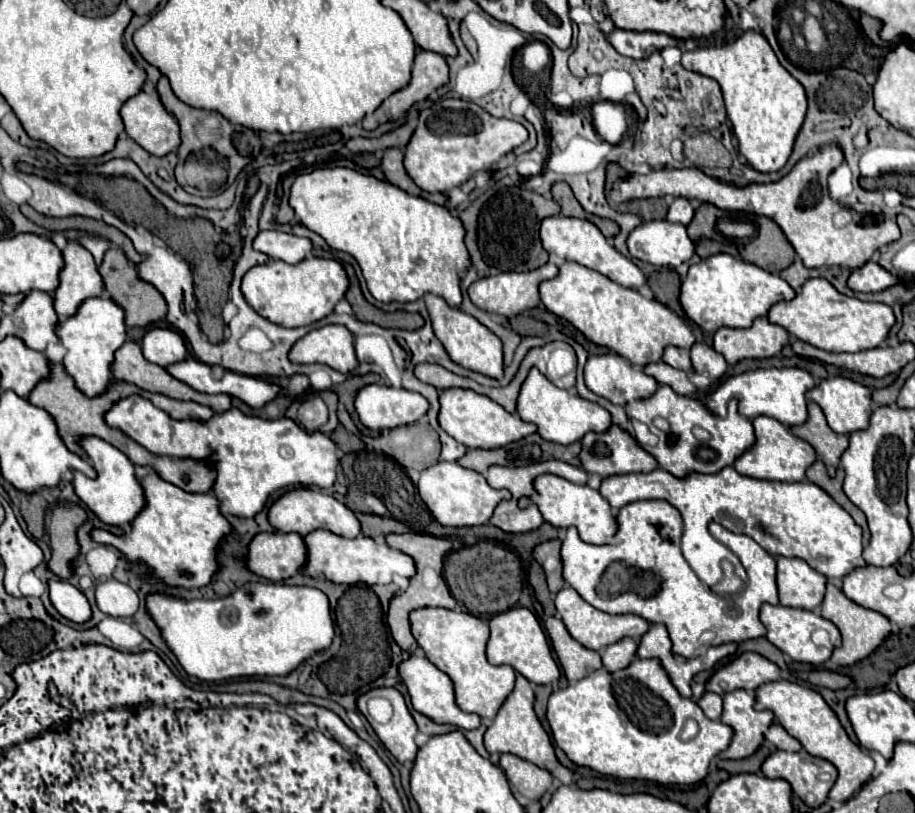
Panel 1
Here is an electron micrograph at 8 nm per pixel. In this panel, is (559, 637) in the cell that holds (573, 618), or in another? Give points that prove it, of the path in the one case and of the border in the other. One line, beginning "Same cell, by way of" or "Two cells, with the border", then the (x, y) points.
Two cells, with the border (556, 615), (562, 618), (568, 633), (580, 645), (583, 645), (586, 649), (593, 649), (599, 652)

